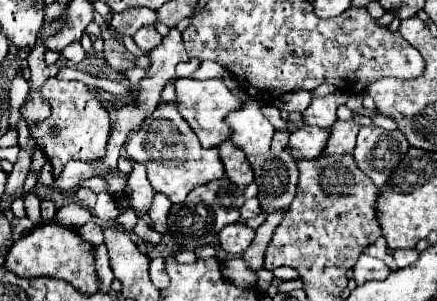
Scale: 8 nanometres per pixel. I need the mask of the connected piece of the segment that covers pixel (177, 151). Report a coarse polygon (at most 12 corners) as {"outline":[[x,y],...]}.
{"outline":[[175,104],[127,142],[155,192],[179,204],[225,176]]}

